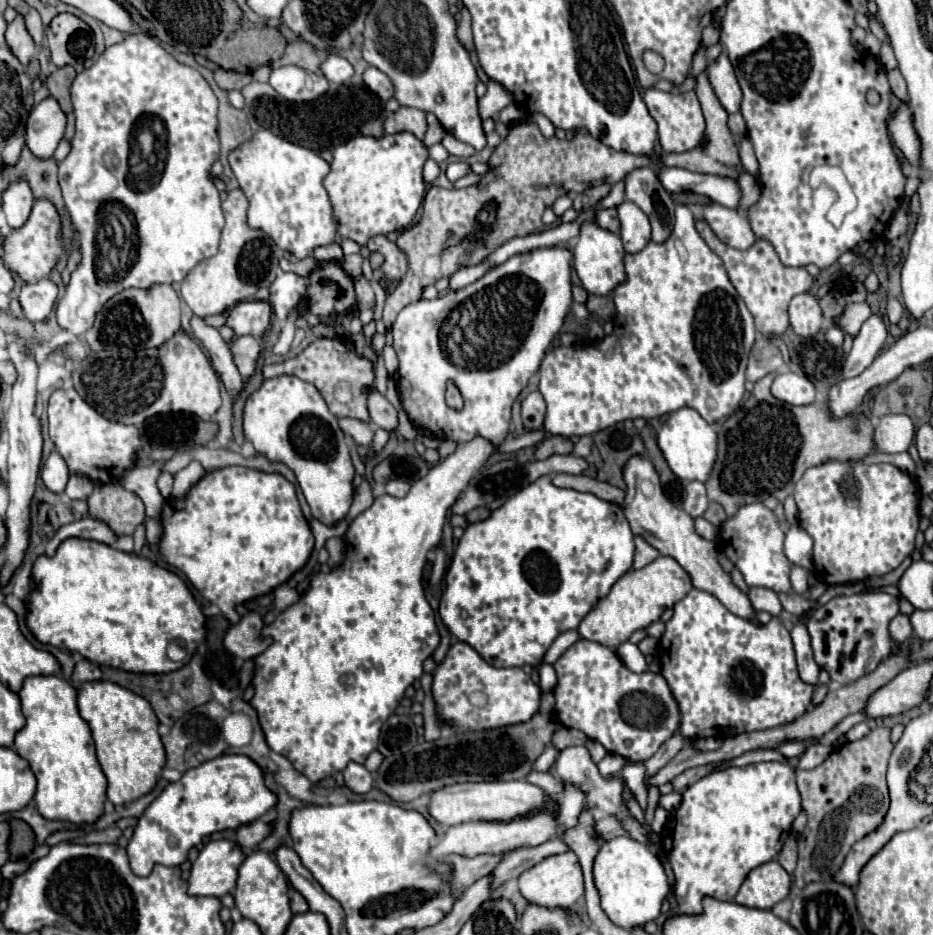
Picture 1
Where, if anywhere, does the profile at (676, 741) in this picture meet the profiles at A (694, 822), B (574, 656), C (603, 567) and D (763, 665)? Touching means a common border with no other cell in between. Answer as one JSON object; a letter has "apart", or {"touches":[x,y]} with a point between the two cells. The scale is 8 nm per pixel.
{"A":"apart","B":{"touches":[660,745]},"C":"apart","D":{"touches":[683,735]}}

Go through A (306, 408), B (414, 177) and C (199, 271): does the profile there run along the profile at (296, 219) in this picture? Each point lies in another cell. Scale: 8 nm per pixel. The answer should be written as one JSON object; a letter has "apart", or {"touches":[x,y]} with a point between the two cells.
{"A":"apart","B":{"touches":[330,201]},"C":{"touches":[247,217]}}

